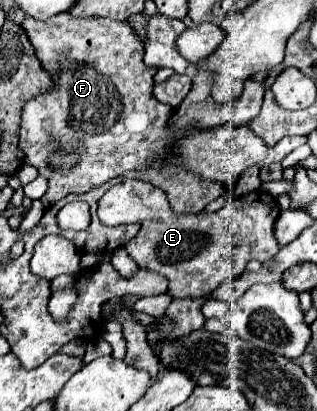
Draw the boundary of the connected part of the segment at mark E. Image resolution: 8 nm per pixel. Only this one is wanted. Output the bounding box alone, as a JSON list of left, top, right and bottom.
[98,179,280,299]

